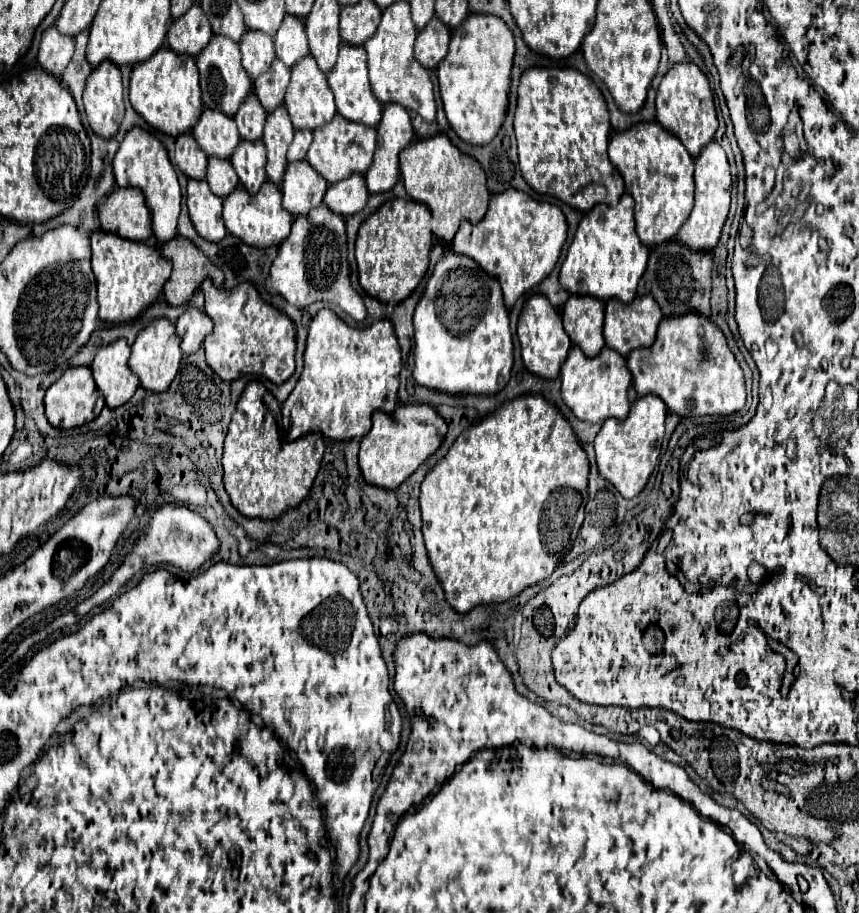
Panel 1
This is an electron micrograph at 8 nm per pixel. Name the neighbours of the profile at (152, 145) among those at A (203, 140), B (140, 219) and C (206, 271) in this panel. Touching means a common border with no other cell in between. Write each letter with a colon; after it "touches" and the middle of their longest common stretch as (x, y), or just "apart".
A: apart
B: touches (145, 203)
C: touches (169, 239)

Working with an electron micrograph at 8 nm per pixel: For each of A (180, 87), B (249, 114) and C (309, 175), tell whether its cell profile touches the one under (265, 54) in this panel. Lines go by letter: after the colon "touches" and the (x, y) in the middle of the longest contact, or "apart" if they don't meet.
A: apart
B: apart
C: apart

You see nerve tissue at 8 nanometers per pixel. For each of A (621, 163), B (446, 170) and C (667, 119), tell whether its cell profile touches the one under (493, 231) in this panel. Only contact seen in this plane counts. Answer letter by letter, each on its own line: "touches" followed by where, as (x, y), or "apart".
A: apart
B: touches (470, 222)
C: apart

